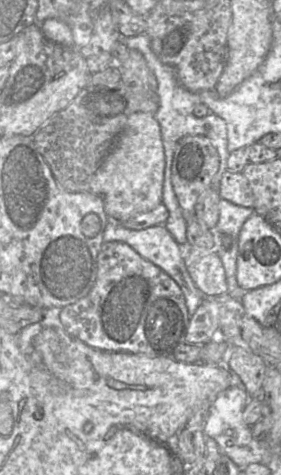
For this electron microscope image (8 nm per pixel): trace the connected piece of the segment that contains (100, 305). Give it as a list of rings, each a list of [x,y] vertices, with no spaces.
[[[112,241],[104,242],[101,246],[98,254],[97,276],[93,287],[85,297],[60,309],[60,321],[69,335],[98,350],[107,352],[128,352],[147,356],[167,356],[172,358],[174,349],[178,345],[186,343],[185,336],[189,326],[190,316],[188,314],[184,295],[179,285],[168,274],[153,263],[141,257],[128,244]]]

